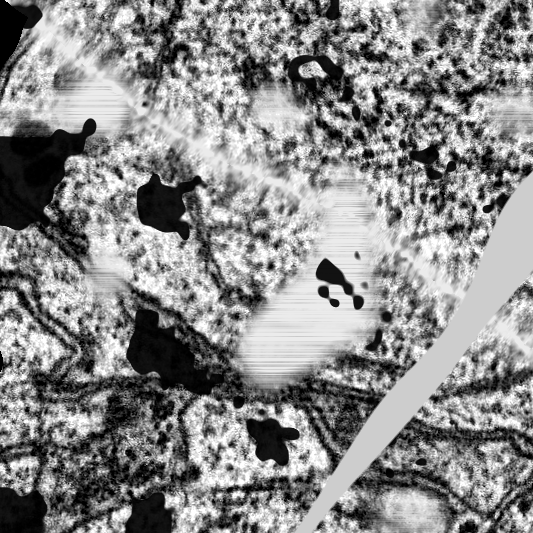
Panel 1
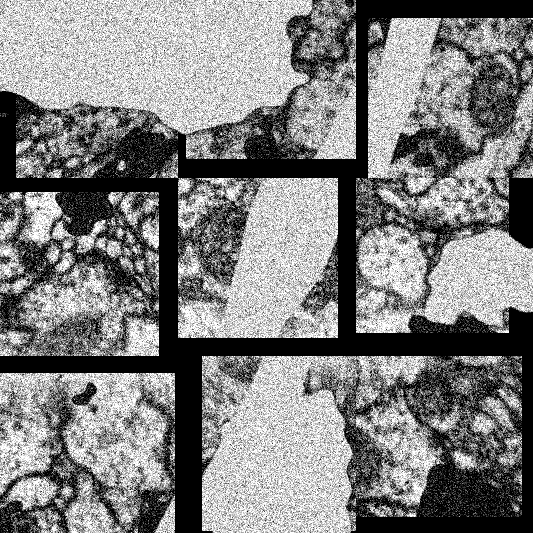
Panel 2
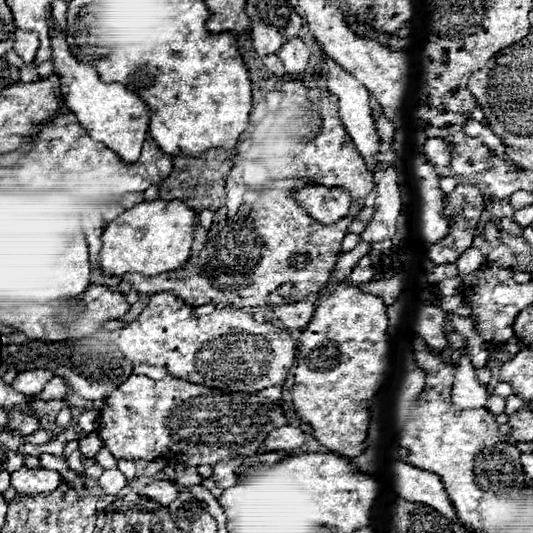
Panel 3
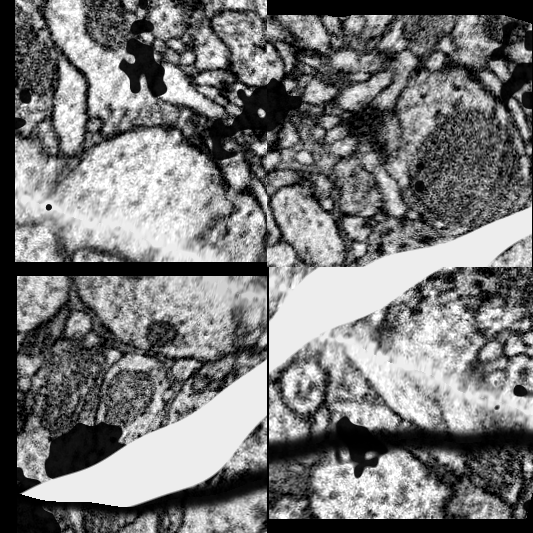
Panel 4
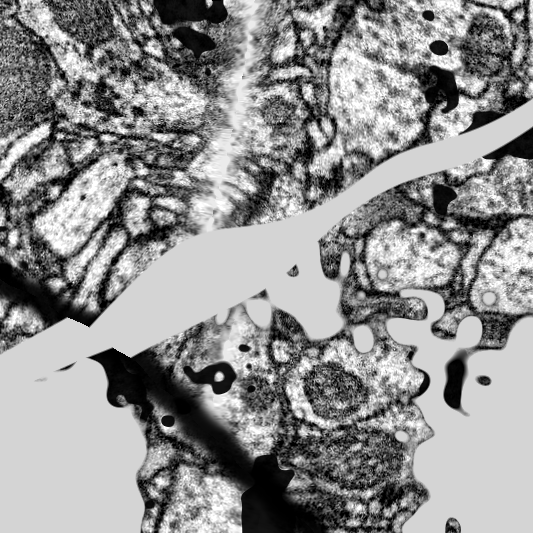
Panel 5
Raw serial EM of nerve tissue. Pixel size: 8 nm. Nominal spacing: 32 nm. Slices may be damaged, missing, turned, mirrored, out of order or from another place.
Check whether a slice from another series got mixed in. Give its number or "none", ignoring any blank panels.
1

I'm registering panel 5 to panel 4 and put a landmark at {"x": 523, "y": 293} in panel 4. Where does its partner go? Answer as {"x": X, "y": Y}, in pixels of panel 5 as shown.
{"x": 98, "y": 16}

